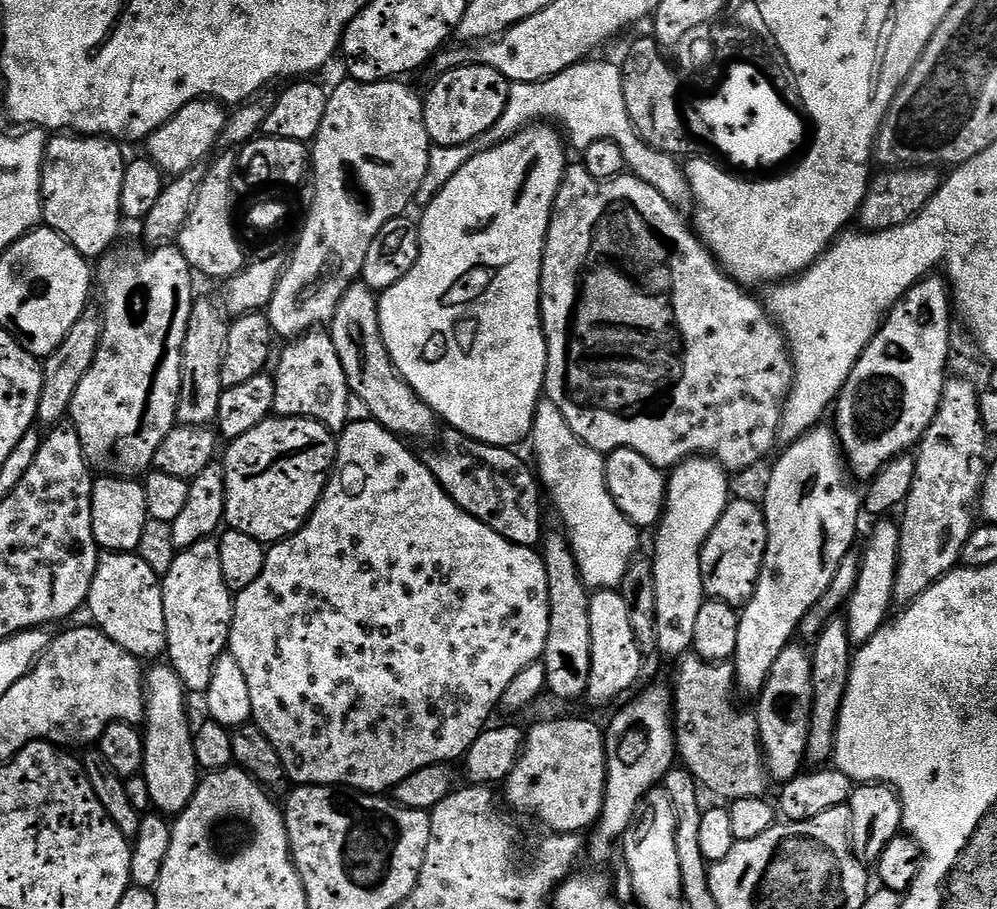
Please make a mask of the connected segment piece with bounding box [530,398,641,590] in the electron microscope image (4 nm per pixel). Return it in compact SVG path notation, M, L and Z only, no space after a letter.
M547 398L541 399L532 423L530 445L536 451L534 468L543 491L552 495L560 520L564 523L568 544L572 548L581 578L589 590L619 589L632 561L637 559L640 536L635 524L624 517L606 486L605 457L570 430L562 410Z

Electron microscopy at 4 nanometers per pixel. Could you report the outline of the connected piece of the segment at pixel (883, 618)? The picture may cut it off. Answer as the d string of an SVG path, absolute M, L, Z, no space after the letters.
M884 518L872 532L864 552L860 556L858 582L852 591L852 597L846 605L846 619L850 642L859 646L870 642L878 630L889 623L888 611L894 608L892 595L894 594L894 578L898 570L898 546L900 545L900 526L895 519Z

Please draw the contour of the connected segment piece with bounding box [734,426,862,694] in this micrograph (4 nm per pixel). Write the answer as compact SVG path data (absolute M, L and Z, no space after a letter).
M824 427L810 429L805 436L800 436L787 445L780 457L775 457L776 465L773 466L772 473L768 476L768 485L764 488L762 507L768 531L766 554L754 594L740 612L738 646L734 657L736 687L741 693L744 691L758 694L764 689L770 666L774 666L778 654L782 654L782 650L793 643L801 618L815 606L822 594L826 594L842 558L853 551L856 523L862 517L862 496L859 491L856 493L852 489L853 481L846 471L835 431L831 427Z

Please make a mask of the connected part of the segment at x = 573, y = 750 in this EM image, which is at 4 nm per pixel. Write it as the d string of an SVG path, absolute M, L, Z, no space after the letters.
M540 720L532 729L527 729L524 747L518 762L507 780L503 781L507 807L528 816L537 816L552 834L580 834L583 828L591 829L600 818L604 805L604 791L608 777L608 763L604 753L604 732L588 720Z

